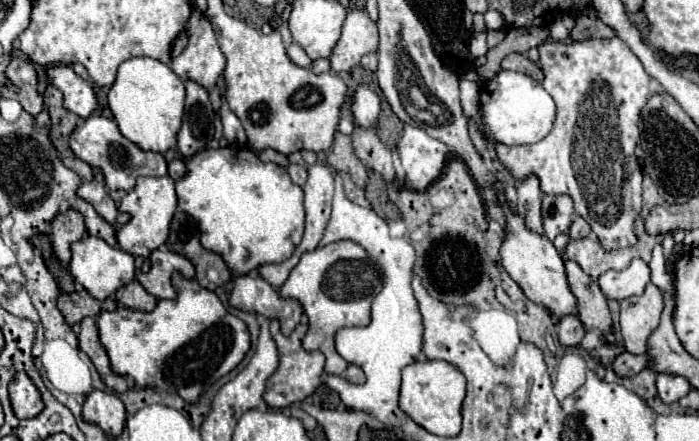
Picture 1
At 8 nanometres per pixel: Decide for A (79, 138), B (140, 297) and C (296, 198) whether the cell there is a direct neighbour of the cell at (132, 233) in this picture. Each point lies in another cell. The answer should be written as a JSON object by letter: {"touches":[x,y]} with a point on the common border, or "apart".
{"A":{"touches":[145,175]},"B":"apart","C":{"touches":[176,194]}}

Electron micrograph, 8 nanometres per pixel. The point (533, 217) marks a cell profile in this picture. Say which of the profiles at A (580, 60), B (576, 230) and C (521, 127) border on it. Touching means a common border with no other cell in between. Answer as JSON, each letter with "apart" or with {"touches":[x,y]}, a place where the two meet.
{"A":{"touches":[538,179]},"B":"apart","C":"apart"}

